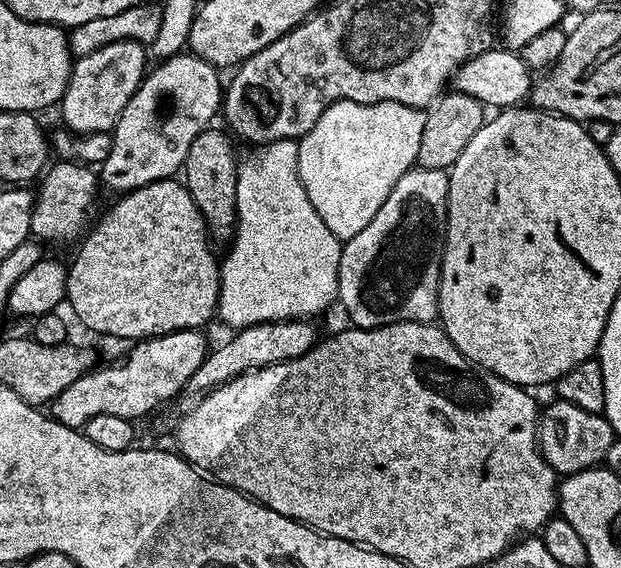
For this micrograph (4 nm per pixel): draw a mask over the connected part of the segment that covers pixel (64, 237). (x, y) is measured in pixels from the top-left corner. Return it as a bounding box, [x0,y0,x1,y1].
[30,161,97,245]

